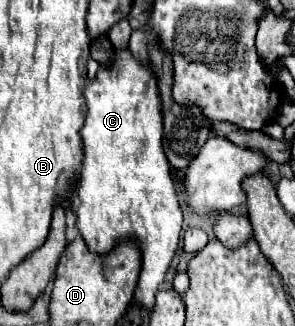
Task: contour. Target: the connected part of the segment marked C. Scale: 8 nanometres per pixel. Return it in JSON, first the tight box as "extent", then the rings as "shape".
{"extent":[77,46,183,308],"shape":[[[129,46],[113,48],[115,56],[109,66],[101,66],[95,80],[87,80],[83,96],[87,102],[87,116],[81,128],[83,140],[83,166],[79,172],[79,206],[77,206],[77,226],[89,250],[95,254],[109,252],[119,240],[135,238],[141,246],[143,266],[139,274],[139,284],[135,290],[135,300],[153,308],[155,292],[161,288],[165,280],[165,272],[173,260],[173,254],[179,246],[183,212],[179,204],[179,196],[173,186],[171,168],[163,152],[163,116],[161,116],[161,100],[157,90],[157,76],[151,64],[143,64],[131,56]]]}

